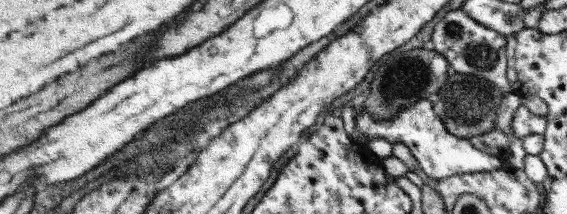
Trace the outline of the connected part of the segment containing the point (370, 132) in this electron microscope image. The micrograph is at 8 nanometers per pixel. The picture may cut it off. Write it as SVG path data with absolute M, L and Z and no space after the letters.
M435 99L421 100L416 103L416 106L404 109L393 120L377 120L377 118L373 118L373 114L359 113L357 130L365 136L367 142L363 142L364 144L369 144L377 138L384 138L392 145L406 144L417 157L421 168L435 180L459 174L491 172L508 167L505 159L484 153L477 149L470 139L461 138L447 130L446 123L434 110L434 103Z

